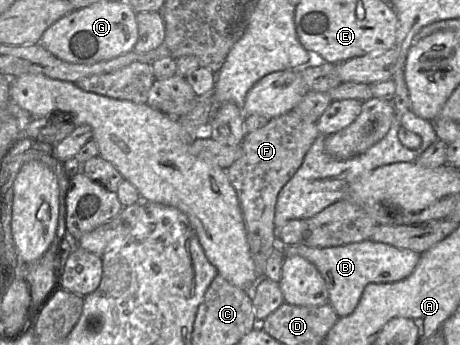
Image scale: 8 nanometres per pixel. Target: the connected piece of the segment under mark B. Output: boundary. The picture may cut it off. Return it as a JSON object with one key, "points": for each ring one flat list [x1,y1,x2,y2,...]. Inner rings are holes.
{"points":[[371,239,324,248,311,247,304,243,289,246,319,270,327,285,328,302,338,317,347,316,355,310,366,285,405,279,412,274,421,257,421,254,415,251,396,248]]}

